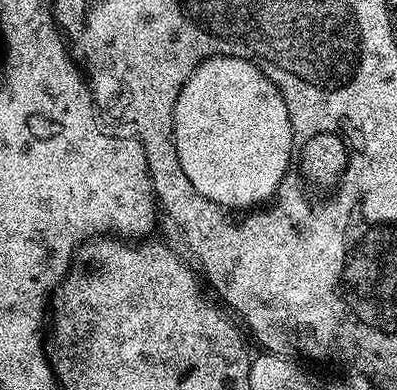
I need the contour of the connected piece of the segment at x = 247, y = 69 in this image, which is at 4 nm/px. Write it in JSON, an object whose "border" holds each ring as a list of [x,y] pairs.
{"border":[[[232,54],[225,55],[207,55],[186,79],[176,98],[176,158],[180,158],[180,166],[192,186],[209,201],[230,210],[246,206],[252,208],[269,201],[285,181],[294,149],[294,127],[288,114],[288,105],[282,97],[282,89],[276,87],[252,62]]]}

